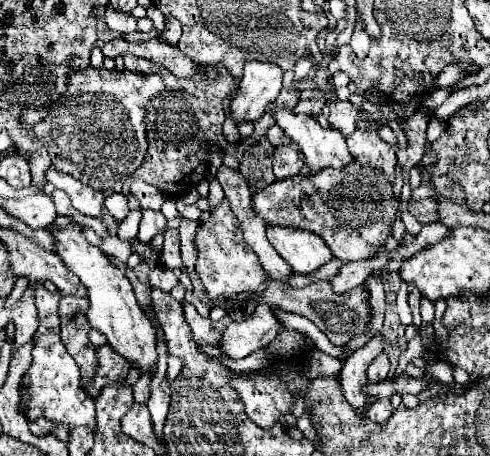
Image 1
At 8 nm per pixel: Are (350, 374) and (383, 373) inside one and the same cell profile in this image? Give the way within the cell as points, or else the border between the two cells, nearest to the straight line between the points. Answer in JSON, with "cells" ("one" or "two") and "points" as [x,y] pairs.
{"cells":"two","points":[[368,382],[366,376],[367,369],[373,362],[373,359],[383,352]]}

